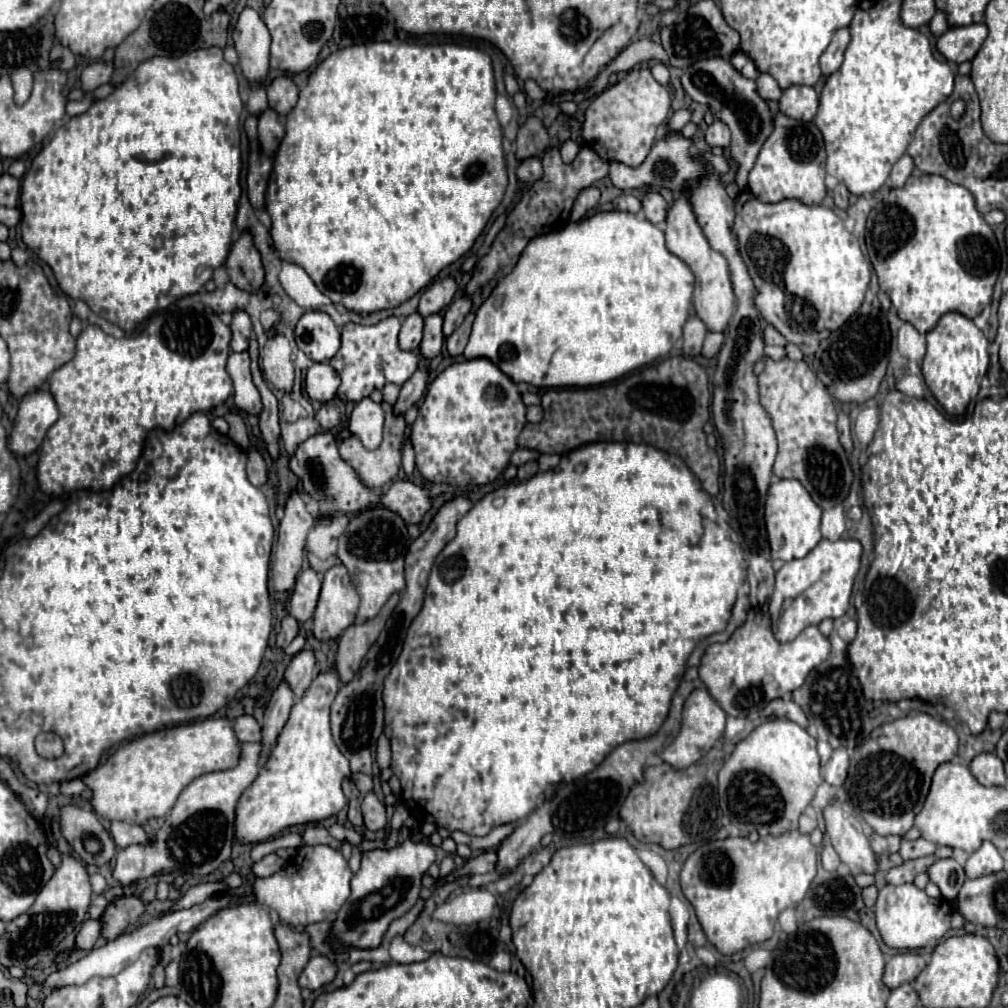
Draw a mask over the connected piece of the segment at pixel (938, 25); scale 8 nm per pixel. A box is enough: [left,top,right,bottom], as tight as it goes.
[929,11,949,37]

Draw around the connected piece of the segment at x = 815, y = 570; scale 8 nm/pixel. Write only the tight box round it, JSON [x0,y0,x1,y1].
[769,539,859,643]

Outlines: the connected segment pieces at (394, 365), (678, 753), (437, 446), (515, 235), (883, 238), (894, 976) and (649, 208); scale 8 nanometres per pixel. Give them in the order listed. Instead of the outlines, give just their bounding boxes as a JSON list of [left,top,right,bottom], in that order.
[[331,317,419,403],[659,687,727,769],[411,359,525,487],[467,151,609,295],[865,175,1001,333],[883,953,925,989],[643,191,667,223]]

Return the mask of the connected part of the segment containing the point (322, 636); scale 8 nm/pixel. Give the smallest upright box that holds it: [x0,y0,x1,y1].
[313,565,359,641]

